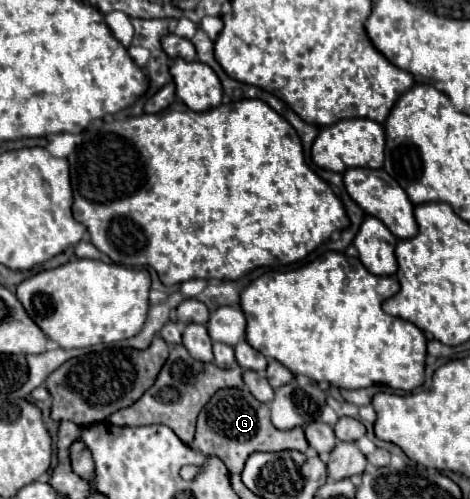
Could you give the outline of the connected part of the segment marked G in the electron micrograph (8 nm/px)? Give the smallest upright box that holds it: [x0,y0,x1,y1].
[191,387,309,473]

